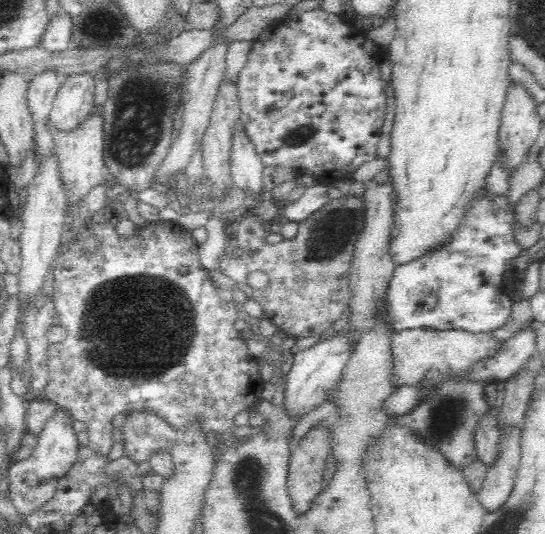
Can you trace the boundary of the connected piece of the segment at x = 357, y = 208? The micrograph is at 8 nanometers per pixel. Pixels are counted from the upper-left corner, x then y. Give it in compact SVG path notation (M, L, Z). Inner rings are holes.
M344 195L338 199L331 200L330 203L327 203L322 209L318 209L316 213L310 215L304 219L304 221L298 222L298 229L296 235L292 239L283 239L278 243L270 243L266 240L266 232L267 232L267 225L263 222L260 222L257 217L250 216L245 217L240 221L238 224L237 232L234 235L237 238L237 243L240 249L238 249L238 257L226 257L221 262L221 267L219 271L224 273L226 276L230 277L230 279L236 282L237 287L242 290L244 293L247 293L248 296L251 297L252 300L257 302L262 306L264 310L264 315L266 318L270 319L273 323L276 324L276 327L279 331L281 331L284 335L288 335L294 338L298 337L308 337L308 336L316 336L316 335L323 335L327 334L331 331L332 325L340 317L342 317L342 313L348 307L348 303L350 301L350 271L352 266L352 259L354 255L354 248L355 248L355 241L362 229L363 224L363 203L360 197L355 196L348 196ZM254 271L263 271L268 275L268 283L266 287L255 289L251 287L247 282L246 279L250 273L254 273Z

